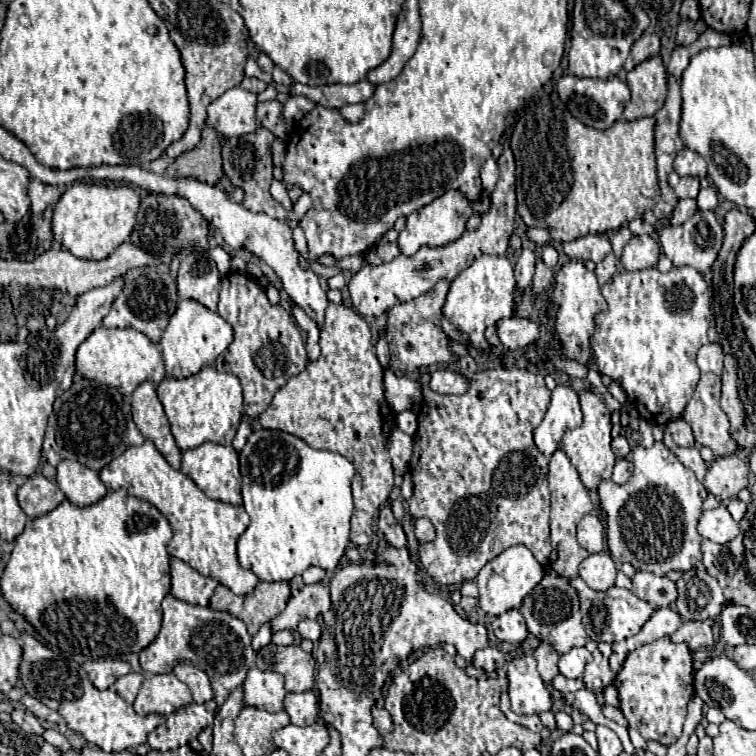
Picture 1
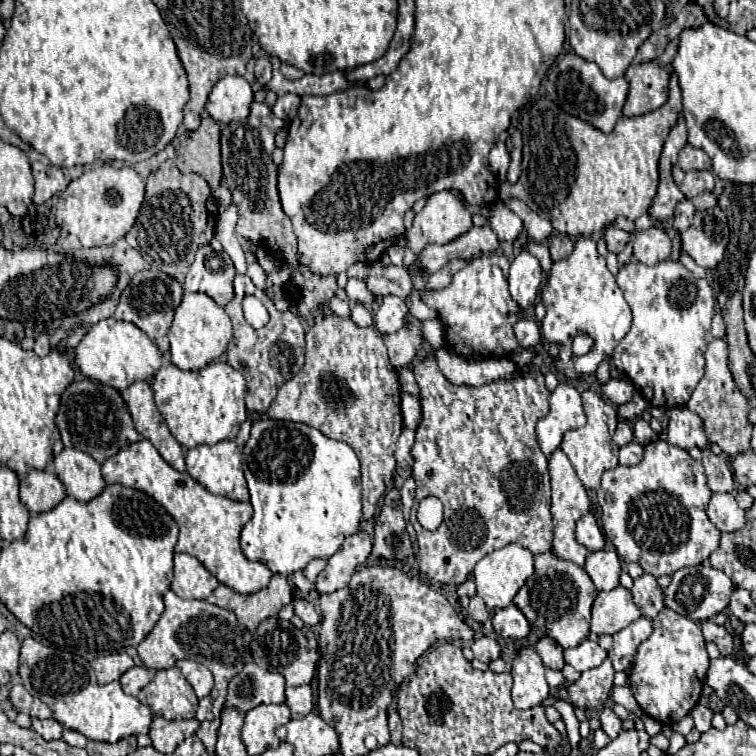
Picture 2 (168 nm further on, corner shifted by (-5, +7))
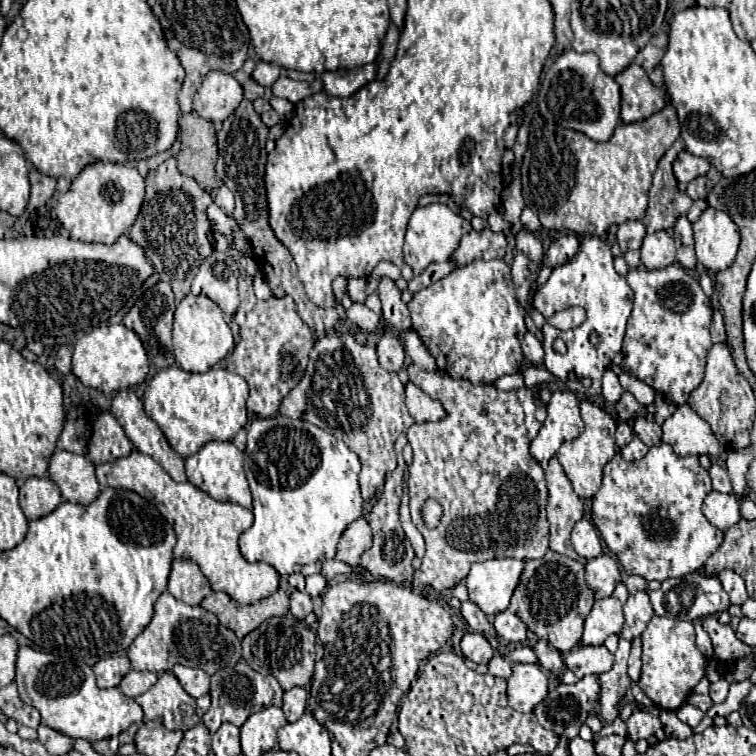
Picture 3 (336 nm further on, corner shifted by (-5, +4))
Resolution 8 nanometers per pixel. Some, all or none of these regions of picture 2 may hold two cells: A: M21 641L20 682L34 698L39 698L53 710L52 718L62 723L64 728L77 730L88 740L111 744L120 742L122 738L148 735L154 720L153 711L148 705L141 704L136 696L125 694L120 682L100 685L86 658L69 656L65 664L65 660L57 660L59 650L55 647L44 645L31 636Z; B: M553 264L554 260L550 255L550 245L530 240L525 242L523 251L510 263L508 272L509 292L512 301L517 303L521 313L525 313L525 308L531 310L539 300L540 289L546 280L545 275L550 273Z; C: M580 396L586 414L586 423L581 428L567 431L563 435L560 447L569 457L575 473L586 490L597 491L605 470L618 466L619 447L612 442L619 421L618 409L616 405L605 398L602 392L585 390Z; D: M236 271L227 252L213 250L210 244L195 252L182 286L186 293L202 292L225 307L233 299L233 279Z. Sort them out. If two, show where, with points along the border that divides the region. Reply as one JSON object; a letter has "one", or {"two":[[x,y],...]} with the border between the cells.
{"A":"one","B":{"two":[[524,248],[538,261],[541,270],[545,274]]},"C":"one","D":"one"}

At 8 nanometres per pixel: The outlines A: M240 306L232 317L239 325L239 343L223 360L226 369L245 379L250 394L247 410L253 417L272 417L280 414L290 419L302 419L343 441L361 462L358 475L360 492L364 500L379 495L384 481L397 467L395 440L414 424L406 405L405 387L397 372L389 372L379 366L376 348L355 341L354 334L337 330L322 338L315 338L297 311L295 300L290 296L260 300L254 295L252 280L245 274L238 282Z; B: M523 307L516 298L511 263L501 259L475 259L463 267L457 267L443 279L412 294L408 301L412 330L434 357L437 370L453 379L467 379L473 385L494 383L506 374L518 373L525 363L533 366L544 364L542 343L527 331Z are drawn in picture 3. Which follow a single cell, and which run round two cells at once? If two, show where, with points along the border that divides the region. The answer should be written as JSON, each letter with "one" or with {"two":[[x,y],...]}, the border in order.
{"A":{"two":[[317,339],[309,351],[302,376],[280,402],[278,413]]},"B":{"two":[[528,332],[520,341],[520,349],[525,362]]}}

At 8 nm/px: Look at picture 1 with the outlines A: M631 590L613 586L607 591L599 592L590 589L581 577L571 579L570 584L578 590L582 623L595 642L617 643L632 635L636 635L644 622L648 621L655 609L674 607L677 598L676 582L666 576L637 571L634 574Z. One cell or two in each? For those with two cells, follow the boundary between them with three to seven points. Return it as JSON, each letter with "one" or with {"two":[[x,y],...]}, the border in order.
{"A":{"two":[[630,590],[639,598],[645,600],[654,610]]}}

